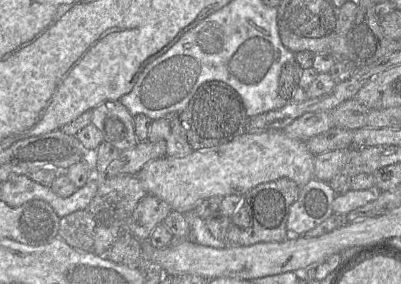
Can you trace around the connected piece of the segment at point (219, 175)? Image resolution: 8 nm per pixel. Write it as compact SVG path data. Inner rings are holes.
M266 130L259 132L246 132L232 141L216 148L193 151L185 157L163 157L146 163L136 174L139 181L147 191L166 202L172 210L181 214L193 212L195 206L202 200L212 197L226 197L229 195L244 196L259 184L289 178L300 187L305 186L314 178L315 156L307 148L306 141L291 138L283 130Z

